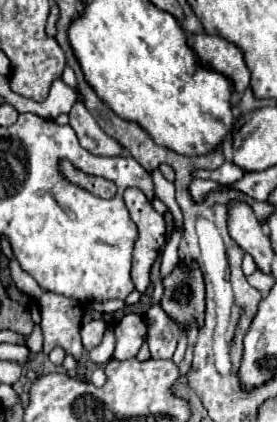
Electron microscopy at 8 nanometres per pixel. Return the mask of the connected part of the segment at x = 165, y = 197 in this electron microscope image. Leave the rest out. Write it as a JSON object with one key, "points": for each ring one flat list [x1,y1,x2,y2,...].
{"points":[[160,170,152,172,152,180,154,180,154,186,156,186,156,198,160,198,160,200,170,208,170,212,172,212,172,216,174,216,174,222,178,222,178,230,182,232,184,224,182,224,182,212,180,212,180,208,178,208,178,204,176,204,176,200,174,200,174,184,168,182,168,180,160,174]]}

